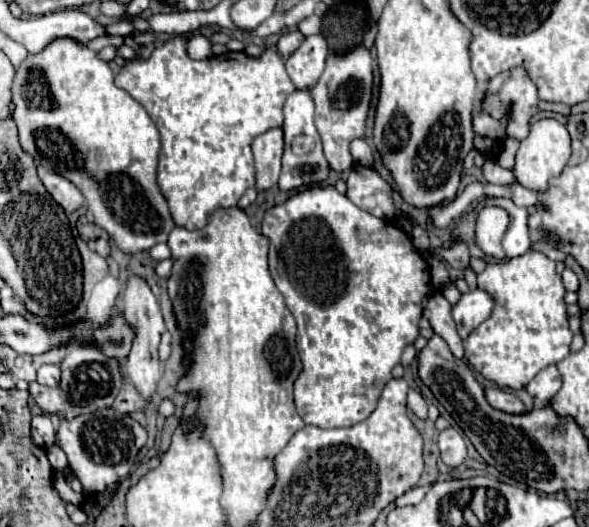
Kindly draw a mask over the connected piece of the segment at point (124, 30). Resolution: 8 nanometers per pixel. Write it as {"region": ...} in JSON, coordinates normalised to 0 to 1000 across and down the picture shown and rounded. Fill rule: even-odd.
{"region":[[[197,40],[197,44],[187,44],[187,47],[177,47],[177,55],[180,55],[183,66],[207,66],[207,70],[214,70],[214,66],[221,66],[221,63],[231,59],[221,47],[221,40]]]}

